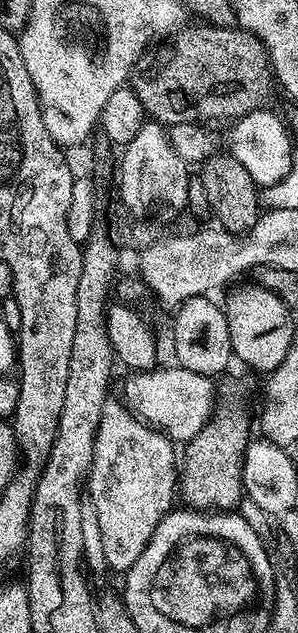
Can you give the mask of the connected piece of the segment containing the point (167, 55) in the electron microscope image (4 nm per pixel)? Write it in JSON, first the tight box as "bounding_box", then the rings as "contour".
{"bounding_box":[134,23,273,127],"contour":[[[210,23],[199,24],[203,25],[193,26],[194,24],[192,24],[174,34],[175,45],[160,44],[138,66],[137,72],[134,74],[135,94],[137,99],[141,99],[144,114],[152,122],[160,122],[164,126],[170,127],[175,124],[196,123],[198,117],[202,116],[206,117],[209,123],[216,123],[216,121],[231,123],[268,104],[267,100],[271,97],[271,85],[273,89],[273,74],[271,60],[267,57],[267,49],[263,46],[262,41],[253,34],[246,33],[243,29]]]}

